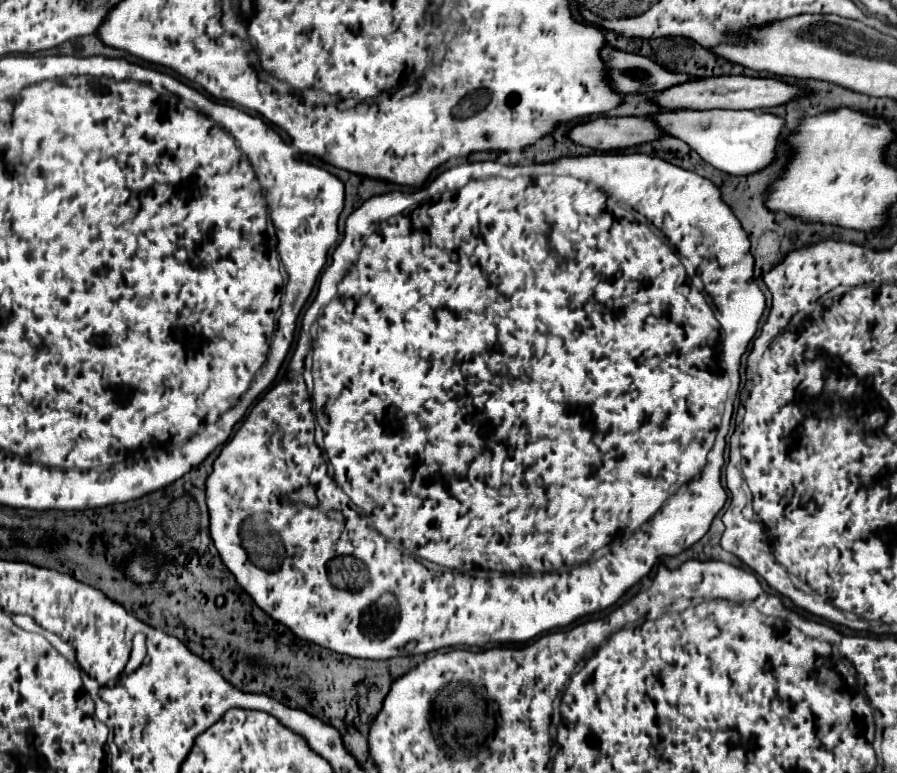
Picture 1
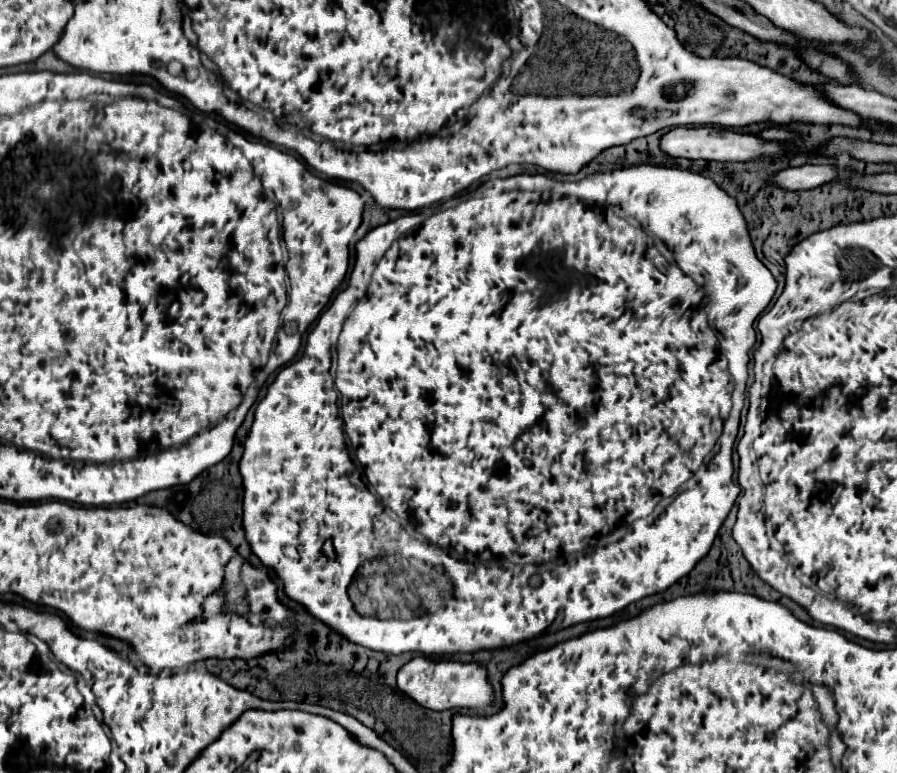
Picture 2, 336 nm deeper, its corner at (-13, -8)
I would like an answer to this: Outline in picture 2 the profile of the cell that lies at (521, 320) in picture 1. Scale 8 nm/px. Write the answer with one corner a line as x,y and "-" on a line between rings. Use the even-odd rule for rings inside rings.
641,164
641,166
629,166
629,168
619,168
619,170
613,170
613,172
597,172
597,174
591,174
591,176
587,176
587,178
585,178
585,180
581,180
581,181
578,181
578,182
568,182
568,181
566,181
566,182
555,182
555,180
553,180
553,179
552,179
552,177
550,177
550,176
549,176
549,175
548,175
548,176
546,176
546,175
545,175
545,174
519,174
519,175
515,175
515,176
511,176
511,178
503,178
503,179
500,179
500,178
497,178
497,179
495,179
495,180
493,180
493,182
485,182
485,184
483,184
483,186
481,186
481,188
479,188
479,190
477,190
477,192
475,192
475,194
473,194
473,196
469,196
469,198
467,198
467,200
465,200
465,198
464,198
464,197
462,197
462,196
457,196
457,197
454,197
454,198
453,198
453,200
452,200
452,201
446,201
446,202
444,202
444,203
442,203
442,204
440,204
440,205
439,205
439,206
438,206
438,210
437,210
437,211
435,211
435,212
433,212
433,214
431,214
431,216
427,216
427,212
426,212
426,211
422,211
422,212
420,212
420,211
415,211
415,212
409,212
409,213
407,213
407,214
406,214
406,215
404,215
404,216
402,216
402,217
400,217
400,218
398,218
398,219
396,219
396,220
393,220
393,221
392,221
392,222
387,222
387,223
386,223
386,224
383,224
383,226
377,226
377,228
373,228
373,230
369,230
369,232
367,232
367,234
365,234
365,236
363,236
363,238
361,238
361,240
359,240
359,242
357,242
357,244
355,244
355,264
354,264
354,268
353,268
353,271
352,271
352,273
351,273
351,275
350,275
350,276
349,276
349,284
347,284
347,288
345,288
345,290
343,290
343,292
339,292
339,294
337,294
337,298
335,298
335,300
333,300
333,302
331,302
331,304
329,304
329,310
325,310
325,312
323,312
323,314
321,314
321,318
319,318
319,320
317,320
317,324
315,324
315,326
313,326
313,330
311,330
311,332
309,332
309,336
307,336
307,346
305,346
305,350
303,350
303,356
301,356
301,358
299,358
299,360
297,360
297,362
293,362
293,364
289,364
289,366
285,366
285,368
283,368
283,370
281,370
281,372
279,372
279,374
277,374
277,378
275,378
275,380
273,380
273,382
271,382
271,386
269,386
269,388
267,388
267,394
265,394
265,398
263,398
263,400
261,400
261,402
259,402
259,406
257,406
257,410
255,410
255,420
253,420
253,426
251,426
251,430
249,430
249,436
247,436
247,440
245,440
245,452
243,452
243,458
241,458
241,462
239,462
239,464
241,464
241,466
239,466
239,468
241,468
241,478
243,478
243,484
245,484
245,500
243,500
243,530
245,530
245,540
247,540
247,542
249,542
249,546
251,546
251,550
253,550
253,554
255,554
255,556
257,556
257,558
259,558
259,560
261,560
261,564
263,564
263,566
269,566
269,568
271,568
271,570
273,570
273,572
275,572
275,574
277,574
277,578
279,578
279,580
281,580
281,586
283,586
283,592
285,592
285,596
287,596
287,598
289,598
289,600
295,600
295,602
297,602
297,604
301,604
301,606
303,606
303,608
305,608
305,610
307,610
307,612
309,612
309,614
311,614
311,616
313,616
313,618
317,618
317,620
321,620
321,622
323,622
323,624
329,624
329,626
333,626
333,628
335,628
335,630
337,630
337,634
341,634
341,636
345,636
345,638
347,638
347,640
349,640
349,642
353,642
353,644
357,644
357,646
363,646
363,648
369,648
369,650
377,650
377,652
385,652
385,654
395,654
395,656
399,656
399,654
403,654
403,652
419,652
419,654
425,654
425,656
445,656
445,654
457,654
457,652
469,652
469,654
471,654
471,652
477,652
477,650
493,650
493,648
503,648
503,646
513,646
513,644
517,644
517,642
523,642
523,640
531,640
531,638
535,638
535,636
539,636
539,634
543,634
543,632
553,632
553,630
563,630
563,628
569,628
569,626
573,626
573,624
581,624
581,622
591,622
591,620
597,620
597,618
607,618
607,616
613,616
613,614
615,614
615,612
619,612
619,610
623,610
623,608
625,608
625,606
629,606
629,604
631,604
631,602
637,602
637,600
641,600
641,598
645,598
645,596
651,596
651,594
659,594
659,592
663,592
663,590
667,590
667,588
669,588
669,586
673,586
673,584
675,584
675,582
679,582
679,580
681,580
681,578
683,578
683,576
687,576
687,574
689,574
689,572
691,572
691,570
693,570
693,568
695,568
695,564
697,564
697,562
699,562
699,560
701,560
701,558
705,558
705,556
707,556
707,552
709,552
709,548
711,548
711,544
713,544
713,540
715,540
715,536
717,536
717,530
719,530
719,528
721,528
721,524
723,524
723,520
725,520
725,518
727,518
727,514
729,514
729,510
731,510
731,508
733,508
733,504
735,504
735,498
737,498
737,496
739,496
739,492
741,492
741,488
739,488
739,486
737,486
737,484
735,484
735,482
733,482
733,462
731,462
731,452
733,452
733,444
735,444
735,438
737,438
737,430
739,430
739,414
741,414
741,408
743,408
743,400
745,400
745,384
747,384
747,378
749,378
749,372
747,372
747,364
749,364
749,350
751,350
751,348
753,348
753,344
755,344
755,328
753,328
753,322
755,322
755,320
757,320
757,316
759,316
759,314
761,314
761,312
763,312
763,310
765,310
765,306
767,306
767,304
769,304
769,302
771,302
771,298
773,298
773,294
775,294
775,288
777,288
777,282
775,282
775,278
773,278
773,274
771,274
771,272
769,272
769,270
767,270
767,268
765,268
765,266
763,266
763,264
761,264
761,262
759,262
759,260
757,260
757,256
755,256
755,250
753,250
753,244
751,244
751,238
749,238
749,232
747,232
747,224
745,224
745,218
743,218
743,214
741,214
741,210
739,210
739,206
737,206
737,202
735,202
735,198
731,198
731,196
729,196
729,194
727,194
727,192
723,192
723,190
721,190
721,188
719,188
719,186
717,186
717,184
715,184
715,182
713,182
713,180
711,180
711,178
707,178
707,176
701,176
701,174
697,174
697,172
689,172
689,170
679,170
679,168
665,168
665,166
651,166
651,164
-
557,184
561,184
561,186
562,186
562,187
561,187
561,188
563,188
563,191
562,191
562,192
555,192
555,190
553,190
553,188
554,188
554,187
553,187
553,186
557,186
-
589,202
597,202
597,204
589,204
-
603,204
605,204
605,206
603,206
-
609,206
617,206
617,208
621,208
621,210
623,210
623,212
625,212
625,216
631,216
631,218
635,218
635,220
639,220
639,224
635,224
635,226
633,226
633,224
631,224
631,222
627,222
627,220
625,220
625,218
621,218
621,216
619,216
619,214
617,214
617,212
613,212
613,210
611,210
611,208
609,208
-
645,230
647,230
647,232
645,232
-
397,236
399,236
399,238
397,238
-
653,236
657,236
657,238
661,238
661,240
663,240
663,242
665,242
665,244
667,244
667,246
669,246
669,248
671,248
671,250
673,250
673,252
675,252
675,264
671,264
671,262
667,262
667,260
665,260
665,256
663,256
663,254
661,254
661,252
659,252
659,250
657,250
657,246
655,246
655,240
653,240
-
497,238
499,238
499,240
497,240
-
551,248
553,248
553,250
561,250
561,252
565,252
565,254
567,254
567,266
565,266
565,264
563,264
563,260
561,260
561,258
559,258
559,256
549,256
549,252
547,252
547,250
551,250
-
537,250
543,250
543,252
547,252
547,254
543,254
543,256
541,256
541,254
539,254
539,256
533,256
533,252
537,252
-
386,251
387,251
387,252
386,252
-
519,254
521,254
521,256
519,256
-
384,255
385,255
385,256
384,256
-
441,256
443,256
443,258
441,258
-
382,257
383,257
383,258
382,258
-
380,259
381,259
381,260
380,260
-
378,261
379,261
379,262
378,262
-
376,264
377,264
377,266
376,266
-
677,264
679,264
679,266
677,266
-
371,274
373,274
373,276
371,276
-
689,276
691,276
691,278
693,278
693,280
695,280
695,282
697,282
697,284
699,284
699,286
697,286
697,284
695,284
695,282
693,282
693,280
691,280
691,278
689,278
-
370,281
371,281
371,282
370,282
-
367,284
369,284
369,286
367,286
-
365,290
367,290
367,292
365,292
-
703,292
705,292
705,298
703,298
-
363,294
365,294
365,296
363,296
-
361,296
363,296
363,298
361,298
-
397,296
399,296
399,298
397,298
-
401,296
403,296
403,298
401,298
-
355,302
357,302
357,304
355,304
-
353,306
355,306
355,308
353,308
-
703,306
705,306
705,310
703,310
-
352,311
353,311
353,312
352,312
-
350,313
351,313
351,314
350,314
-
661,314
663,314
663,316
665,316
665,318
663,318
663,316
661,316
-
348,315
349,315
349,316
348,316
-
346,319
347,319
347,320
346,320
-
344,322
345,322
345,324
344,324
-
335,324
343,324
343,332
341,332
341,336
339,336
339,342
337,342
337,374
335,374
335,386
337,386
337,388
339,388
339,392
341,392
341,418
343,418
343,430
341,430
341,418
339,418
339,400
337,400
337,392
335,392
335,390
333,390
333,378
331,378
331,374
329,374
329,368
331,368
331,345
332,345
332,335
333,335
333,329
334,329
334,326
335,326
-
709,324
711,324
711,326
710,326
710,327
709,327
-
713,328
715,328
715,330
717,330
717,336
716,336
716,335
715,335
715,332
714,332
714,330
713,330
-
641,338
643,338
643,340
641,340
-
715,338
719,338
719,342
717,342
717,340
715,340
-
717,344
719,344
719,348
721,348
721,352
719,352
719,348
717,348
-
679,348
681,348
681,350
679,350
-
691,352
693,352
693,354
691,354
-
713,354
715,354
715,356
713,356
-
667,356
669,356
669,358
667,358
-
721,356
727,356
727,358
721,358
-
673,358
675,358
675,360
673,360
-
727,360
729,360
729,368
727,368
-
703,366
705,366
705,368
703,368
-
729,372
731,372
731,374
729,374
-
731,376
733,376
733,378
735,378
735,385
734,385
734,381
733,381
733,378
731,378
-
725,382
727,382
727,384
725,384
-
734,386
735,386
735,390
734,390
-
732,392
733,392
733,410
731,410
731,409
732,409
732,399
731,399
731,397
732,397
-
703,402
705,402
705,404
703,404
-
713,408
715,408
715,410
713,410
-
729,412
731,412
731,416
729,416
-
727,416
729,416
729,418
727,418
-
723,424
725,424
725,426
723,426
-
721,430
723,430
723,432
721,432
-
343,434
345,434
345,438
347,438
347,440
349,440
349,444
351,444
351,448
353,448
353,450
355,450
355,460
357,460
357,462
359,462
359,464
361,464
361,466
367,466
367,468
365,468
365,476
367,476
367,482
369,482
369,484
371,484
371,486
373,486
373,488
371,488
371,486
369,486
369,488
367,488
367,484
365,484
365,482
363,482
363,474
361,474
361,472
359,472
359,470
357,470
357,466
355,466
355,464
353,464
353,460
351,460
351,456
349,456
349,450
347,450
347,446
345,446
345,442
343,442
-
717,436
719,436
719,440
717,440
-
293,444
295,444
295,446
293,446
-
713,444
715,444
715,446
713,446
-
357,446
359,446
359,448
357,448
-
293,448
295,448
295,450
293,450
-
315,448
317,448
317,450
315,450
-
319,450
321,450
321,452
319,452
-
711,450
713,450
713,452
711,452
-
707,454
709,454
709,456
707,456
-
705,462
707,462
707,468
705,468
705,472
703,472
703,471
702,471
702,469
701,469
701,468
702,468
702,467
703,467
703,464
705,464
-
701,466
702,466
702,467
701,467
-
699,468
700,468
700,469
699,469
-
697,470
698,470
698,471
697,471
-
695,472
696,472
696,473
695,473
-
685,482
687,482
687,483
688,483
688,484
687,484
687,488
685,488
685,490
683,490
683,492
681,492
681,494
679,494
679,496
677,496
677,498
675,498
675,500
673,500
673,502
671,502
671,504
669,504
669,506
667,506
667,508
665,508
665,510
663,510
663,512
661,512
661,514
659,514
659,516
657,516
657,518
655,518
655,520
653,520
653,516
651,516
651,514
653,514
653,510
655,510
655,508
657,508
657,506
659,506
659,504
661,504
661,502
665,502
665,500
669,500
669,498
671,498
671,496
675,496
675,494
677,494
677,490
679,490
679,488
681,488
681,486
683,486
683,484
685,484
-
375,488
377,488
377,490
375,490
-
385,508
389,508
389,510
393,510
393,512
395,512
395,514
397,514
397,516
399,516
399,518
401,518
401,520
409,520
409,522
411,522
411,524
413,524
413,526
415,526
415,522
417,522
417,528
415,528
415,530
417,530
417,532
419,532
419,534
421,534
421,536
423,536
423,538
425,538
425,540
417,540
417,538
411,538
411,536
409,536
409,534
407,534
407,532
405,532
405,528
403,528
403,526
401,526
401,524
399,524
399,522
395,522
395,520
391,520
391,518
389,518
389,516
387,516
387,514
383,514
383,510
385,510
-
649,516
651,516
651,518
649,518
-
317,522
319,522
319,524
317,524
-
617,530
625,530
625,536
623,536
623,538
621,538
621,540
617,540
617,542
611,542
611,544
607,544
607,546
599,546
599,540
601,540
601,538
603,538
603,536
609,536
609,534
613,534
613,532
617,532
-
327,540
331,540
331,544
333,544
333,550
335,550
335,558
327,558
327,556
325,556
325,554
323,554
323,544
325,544
325,542
327,542
-
387,554
399,554
399,556
405,556
405,558
419,558
419,560
425,560
425,562
431,562
431,564
439,564
439,566
443,566
443,568
445,568
445,574
447,574
447,576
449,576
449,580
451,580
451,584
453,584
453,594
451,594
451,598
447,598
447,600
445,600
445,602
443,602
443,606
441,606
441,608
439,608
439,610
437,610
437,612
435,612
435,614
427,614
427,616
421,616
421,618
413,618
413,620
407,620
407,622
401,622
401,620
379,620
379,618
365,618
365,616
359,616
359,614
357,614
357,612
355,612
355,608
353,608
353,606
351,606
351,602
349,602
349,598
347,598
347,586
349,586
349,580
351,580
351,578
353,578
353,574
355,574
355,570
357,570
357,568
359,568
359,566
361,566
361,564
363,564
363,562
365,562
365,560
369,560
369,556
387,556
-
591,554
593,554
593,556
591,556
-
557,562
559,562
559,564
557,564
-
509,564
515,564
515,566
509,566
-
545,564
551,564
551,566
553,566
553,564
557,564
557,566
555,566
555,568
549,568
549,570
547,570
547,568
545,568

